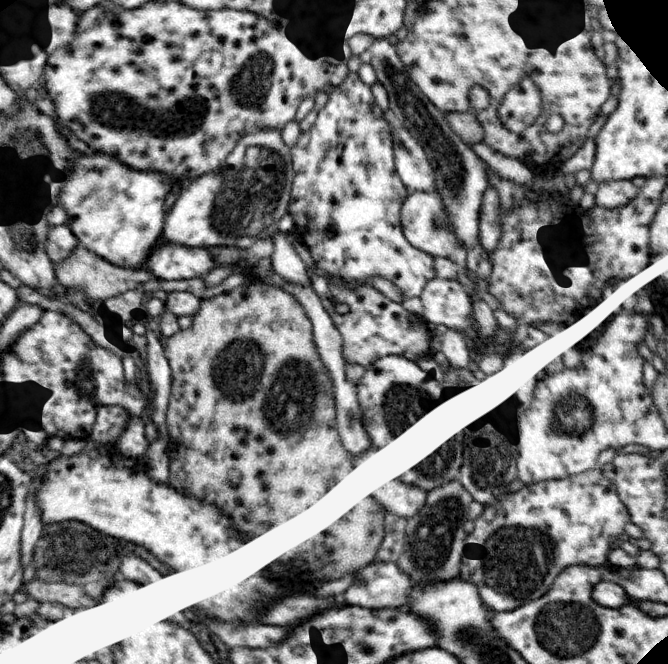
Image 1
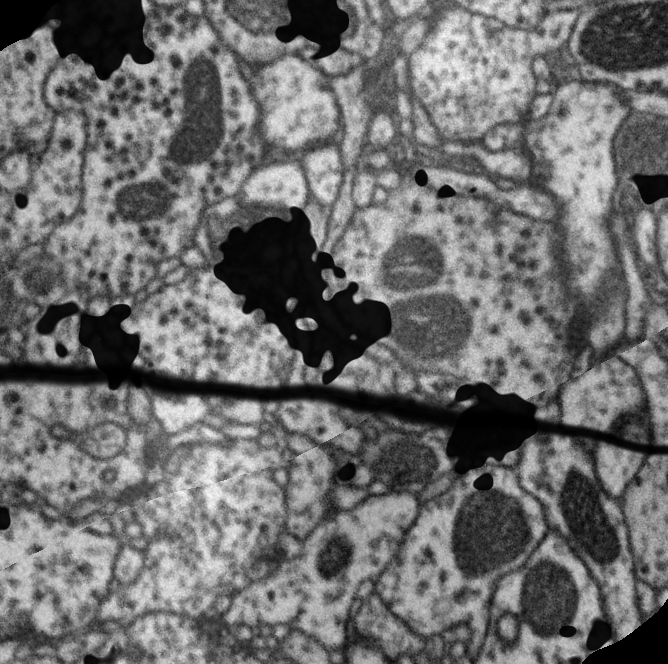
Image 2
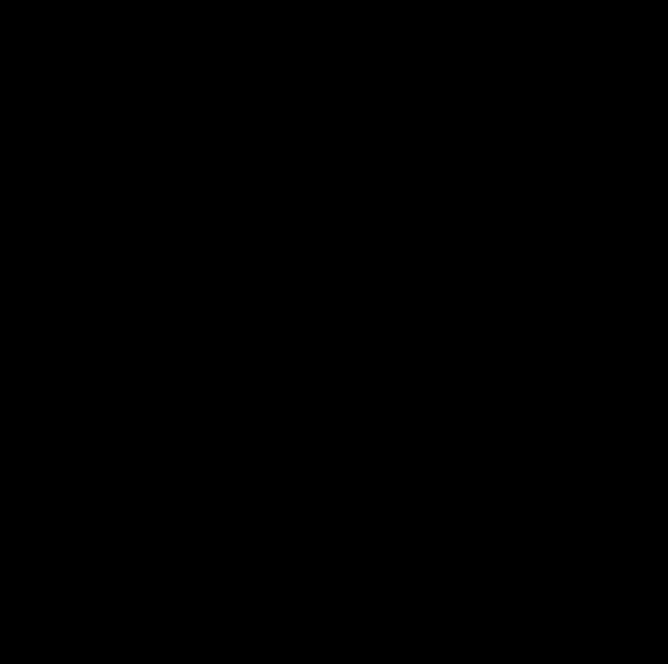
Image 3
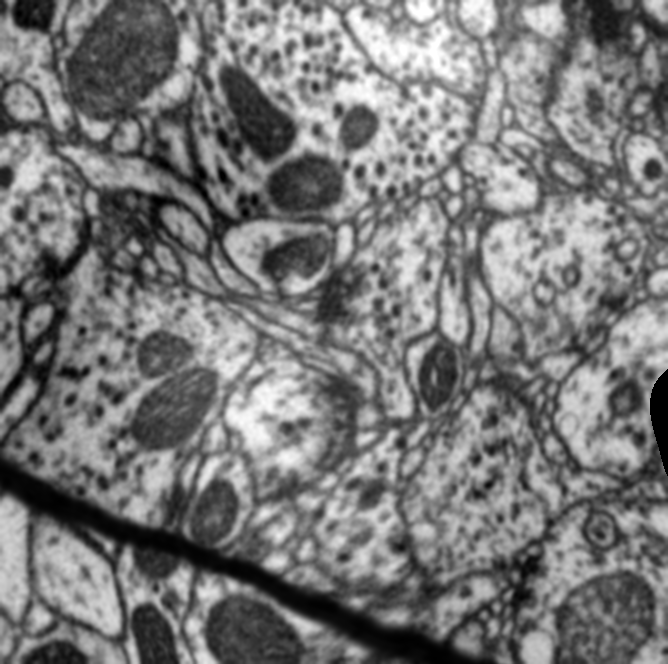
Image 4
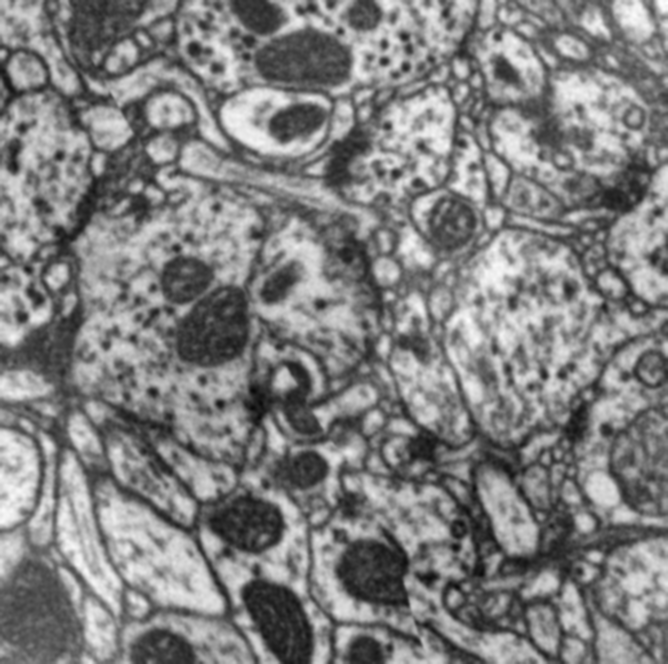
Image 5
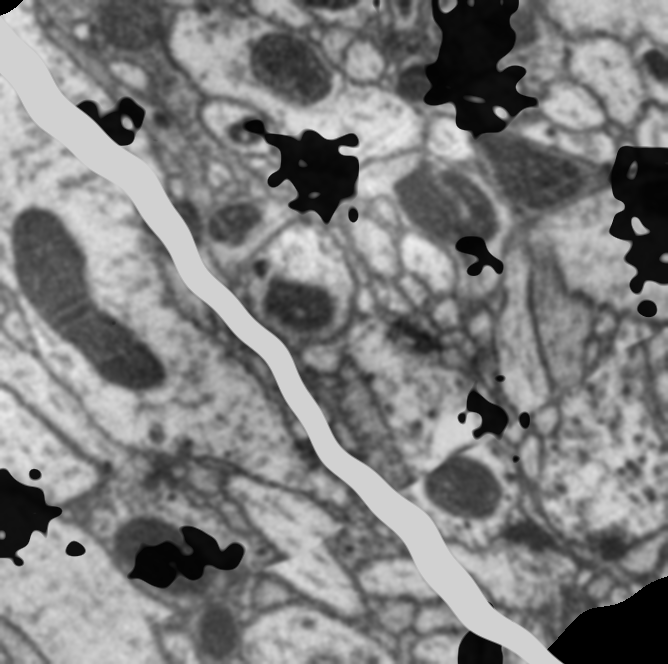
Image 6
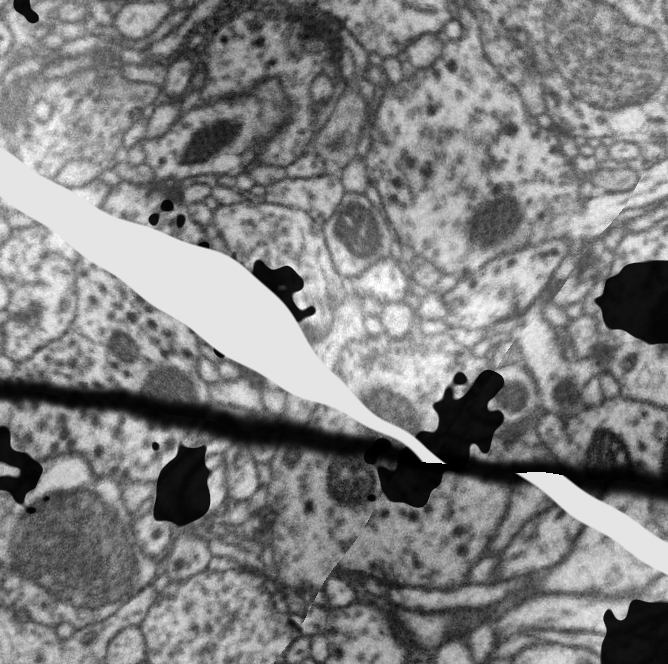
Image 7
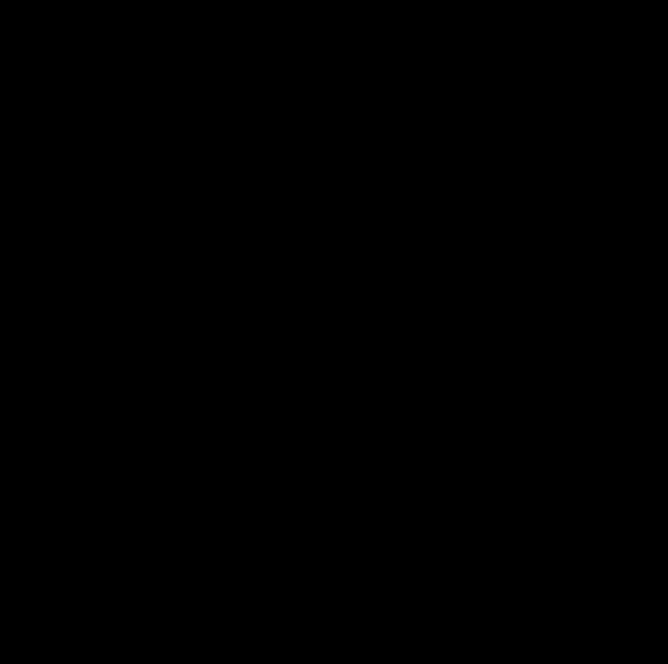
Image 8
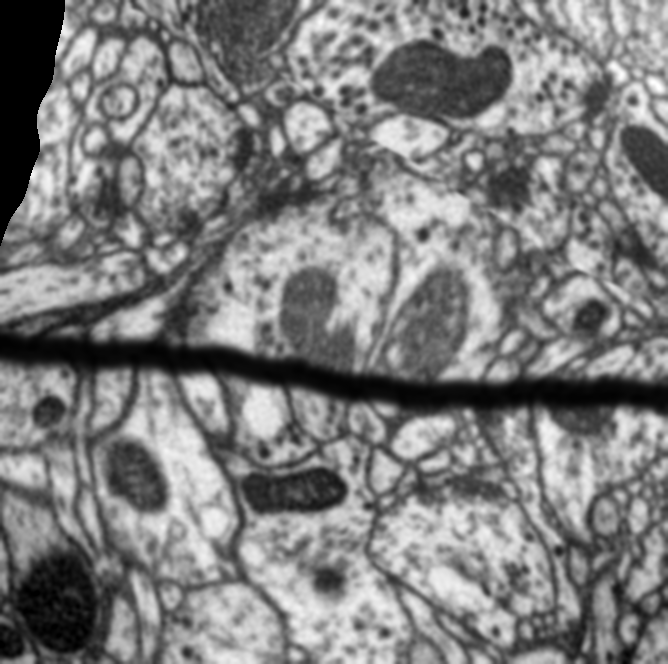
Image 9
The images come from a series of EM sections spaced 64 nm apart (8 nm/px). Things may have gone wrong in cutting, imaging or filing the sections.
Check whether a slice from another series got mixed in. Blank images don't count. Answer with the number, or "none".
6

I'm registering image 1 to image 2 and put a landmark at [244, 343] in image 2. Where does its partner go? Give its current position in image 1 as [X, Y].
[352, 219]

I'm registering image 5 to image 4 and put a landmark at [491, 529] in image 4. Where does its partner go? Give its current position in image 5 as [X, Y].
[537, 376]

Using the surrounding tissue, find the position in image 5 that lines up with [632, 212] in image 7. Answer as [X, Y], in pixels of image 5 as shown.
[473, 494]

